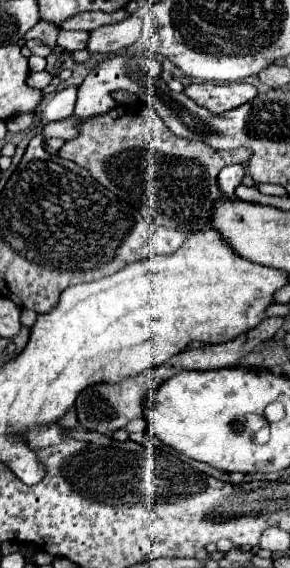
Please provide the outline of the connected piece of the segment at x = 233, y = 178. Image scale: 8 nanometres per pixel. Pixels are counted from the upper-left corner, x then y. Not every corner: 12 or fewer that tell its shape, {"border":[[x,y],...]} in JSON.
{"border":[[243,165],[223,167],[217,175],[219,191],[233,197],[245,175]]}

